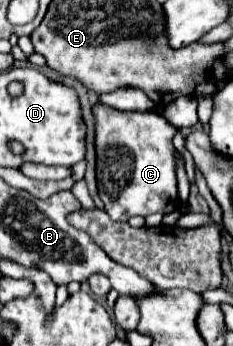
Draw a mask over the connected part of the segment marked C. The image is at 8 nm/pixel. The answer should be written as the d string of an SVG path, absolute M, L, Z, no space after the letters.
M94 105L94 131L96 131L96 181L98 193L104 203L106 213L114 221L128 221L132 215L152 215L152 213L170 213L180 207L176 173L174 173L174 145L172 137L176 127L168 123L156 111L118 111L108 105Z

